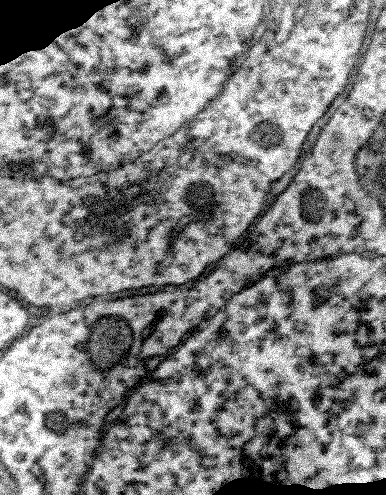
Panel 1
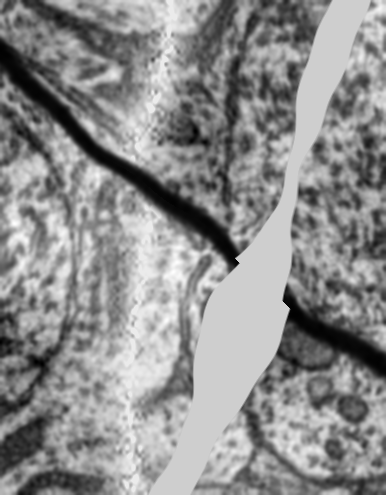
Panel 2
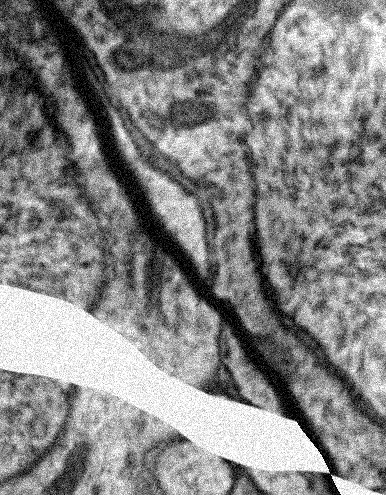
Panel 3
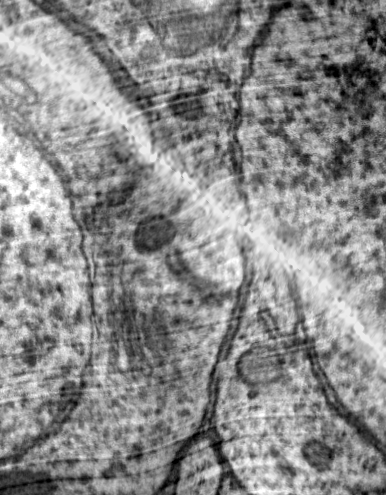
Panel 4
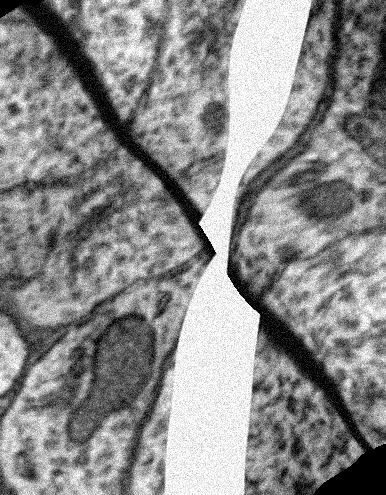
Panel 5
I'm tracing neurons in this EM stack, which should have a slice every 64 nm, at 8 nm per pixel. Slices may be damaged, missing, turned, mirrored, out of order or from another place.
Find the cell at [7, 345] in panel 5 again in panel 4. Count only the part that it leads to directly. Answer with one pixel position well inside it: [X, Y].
[196, 491]

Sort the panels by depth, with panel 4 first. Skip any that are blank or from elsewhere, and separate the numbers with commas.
4, 1, 2, 3, 5

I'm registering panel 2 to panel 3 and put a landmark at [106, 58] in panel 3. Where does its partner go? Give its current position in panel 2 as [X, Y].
[93, 92]

